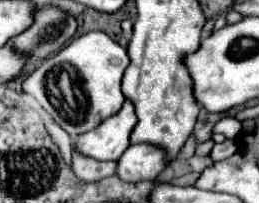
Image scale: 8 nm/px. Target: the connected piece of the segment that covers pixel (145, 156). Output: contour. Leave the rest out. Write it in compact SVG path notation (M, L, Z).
M139 143L127 147L127 151L117 161L117 175L121 181L139 183L155 181L155 177L165 169L167 157L159 147Z

